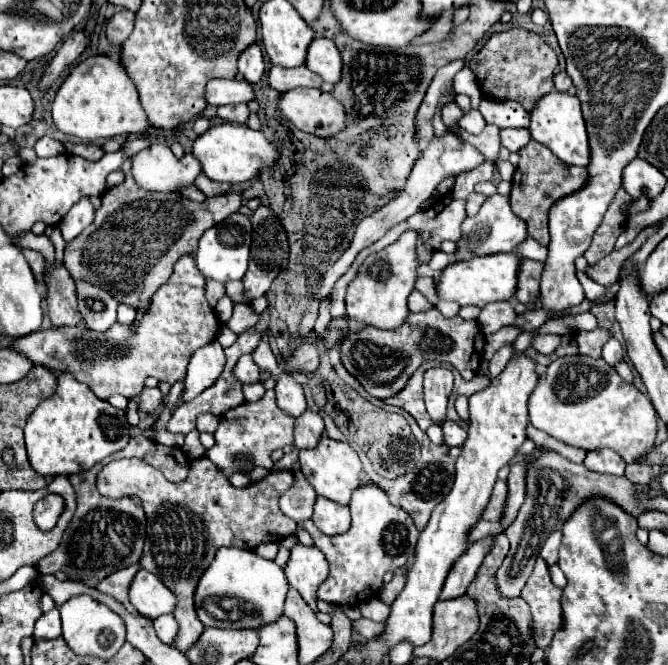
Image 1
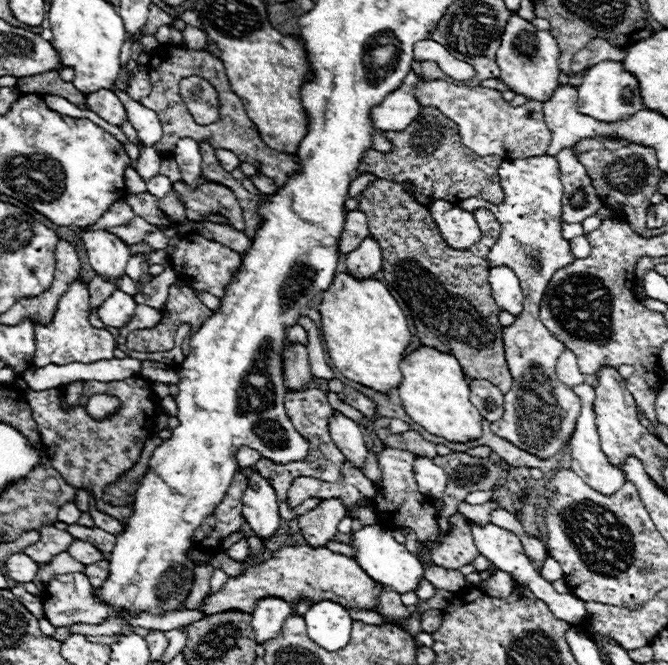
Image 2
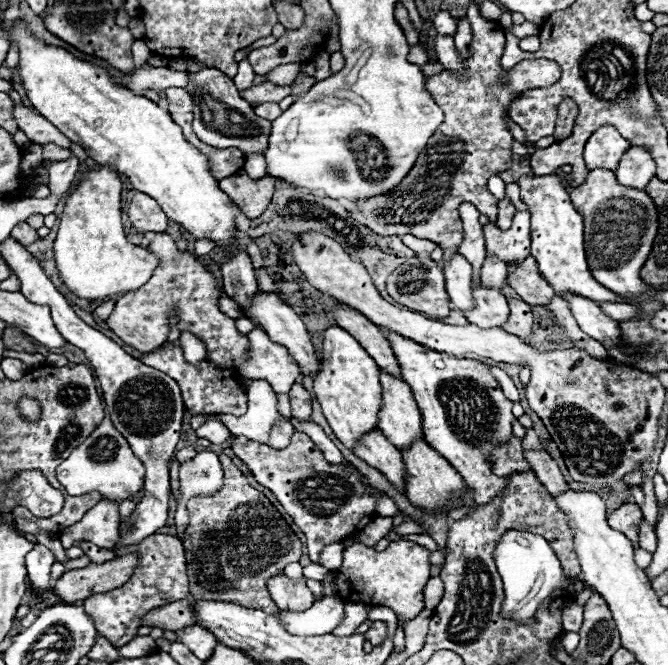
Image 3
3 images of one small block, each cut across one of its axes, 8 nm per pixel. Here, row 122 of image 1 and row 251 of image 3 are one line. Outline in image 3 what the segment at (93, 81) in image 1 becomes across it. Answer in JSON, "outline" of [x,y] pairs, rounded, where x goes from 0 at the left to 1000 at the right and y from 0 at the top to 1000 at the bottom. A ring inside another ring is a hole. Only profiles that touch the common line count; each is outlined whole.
{"outline":[[[141,247],[129,253],[117,277],[105,286],[93,325],[90,346],[81,364],[84,400],[96,427],[117,445],[132,451],[156,451],[174,442],[207,436],[231,412],[240,394],[219,373],[201,370],[189,361],[180,319],[180,265],[168,250]]]}

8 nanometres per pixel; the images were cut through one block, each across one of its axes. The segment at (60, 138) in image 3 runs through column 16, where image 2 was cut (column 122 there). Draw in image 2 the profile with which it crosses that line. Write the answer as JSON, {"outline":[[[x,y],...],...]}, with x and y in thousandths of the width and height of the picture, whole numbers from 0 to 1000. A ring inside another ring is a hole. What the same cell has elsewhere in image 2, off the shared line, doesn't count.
{"outline":[[[150,135],[144,141],[132,141],[129,144],[135,165],[141,165],[153,180],[180,189],[183,183],[192,180],[189,165],[183,159],[183,153],[177,150],[177,144],[165,135]]]}

